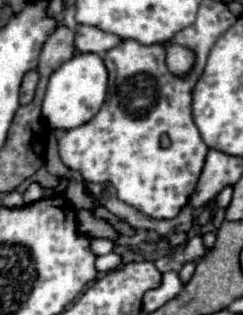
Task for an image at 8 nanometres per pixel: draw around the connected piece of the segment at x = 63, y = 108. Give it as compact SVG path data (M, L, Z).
M77 53L51 75L41 115L47 119L51 129L75 129L77 125L85 125L85 121L91 121L97 115L105 101L105 95L107 95L107 69L101 57L95 53Z

